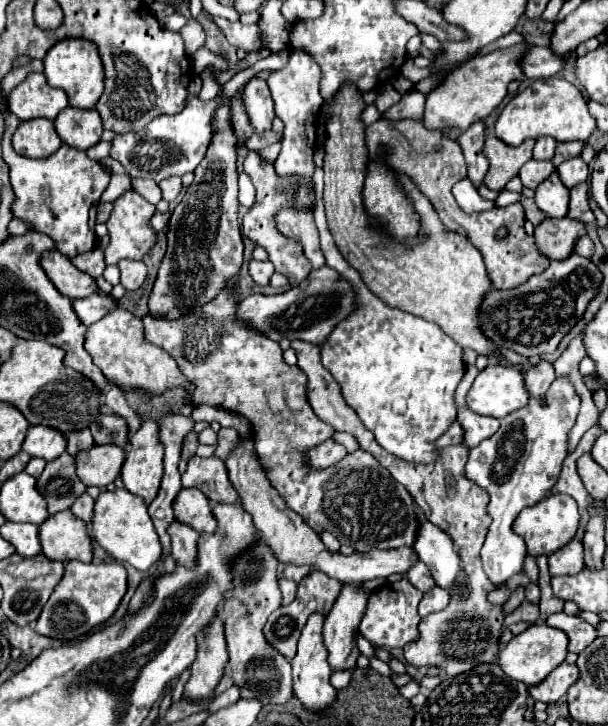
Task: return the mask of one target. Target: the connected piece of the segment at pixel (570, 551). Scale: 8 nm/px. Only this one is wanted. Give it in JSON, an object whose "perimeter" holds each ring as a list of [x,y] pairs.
{"perimeter":[[[572,539],[568,545],[558,549],[556,553],[550,555],[548,559],[550,565],[550,575],[560,577],[568,573],[578,573],[584,569],[584,553],[582,553],[582,541]]]}

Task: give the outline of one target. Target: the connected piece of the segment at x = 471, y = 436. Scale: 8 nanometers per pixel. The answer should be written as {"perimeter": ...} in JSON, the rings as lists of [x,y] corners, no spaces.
{"perimeter":[[[460,407],[458,409],[458,419],[456,419],[462,429],[464,429],[464,445],[468,449],[476,447],[480,441],[492,437],[492,433],[496,433],[496,429],[500,427],[500,421],[494,417],[484,417],[484,415],[476,415],[474,411],[470,411],[468,407]]]}

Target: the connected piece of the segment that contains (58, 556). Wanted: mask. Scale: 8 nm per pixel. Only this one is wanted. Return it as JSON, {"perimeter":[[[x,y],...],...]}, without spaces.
{"perimeter":[[[70,509],[50,515],[40,525],[40,543],[42,553],[52,561],[92,561],[92,541],[86,533],[86,523],[74,517]]]}

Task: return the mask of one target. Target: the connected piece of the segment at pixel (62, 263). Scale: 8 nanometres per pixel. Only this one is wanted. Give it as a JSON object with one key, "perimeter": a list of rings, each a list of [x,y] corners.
{"perimeter":[[[52,249],[52,251],[44,251],[40,257],[40,265],[46,271],[48,279],[54,283],[54,287],[74,299],[74,297],[88,297],[92,293],[98,291],[96,281],[92,277],[88,277],[86,273],[78,271],[68,257],[64,257],[60,251]]]}

